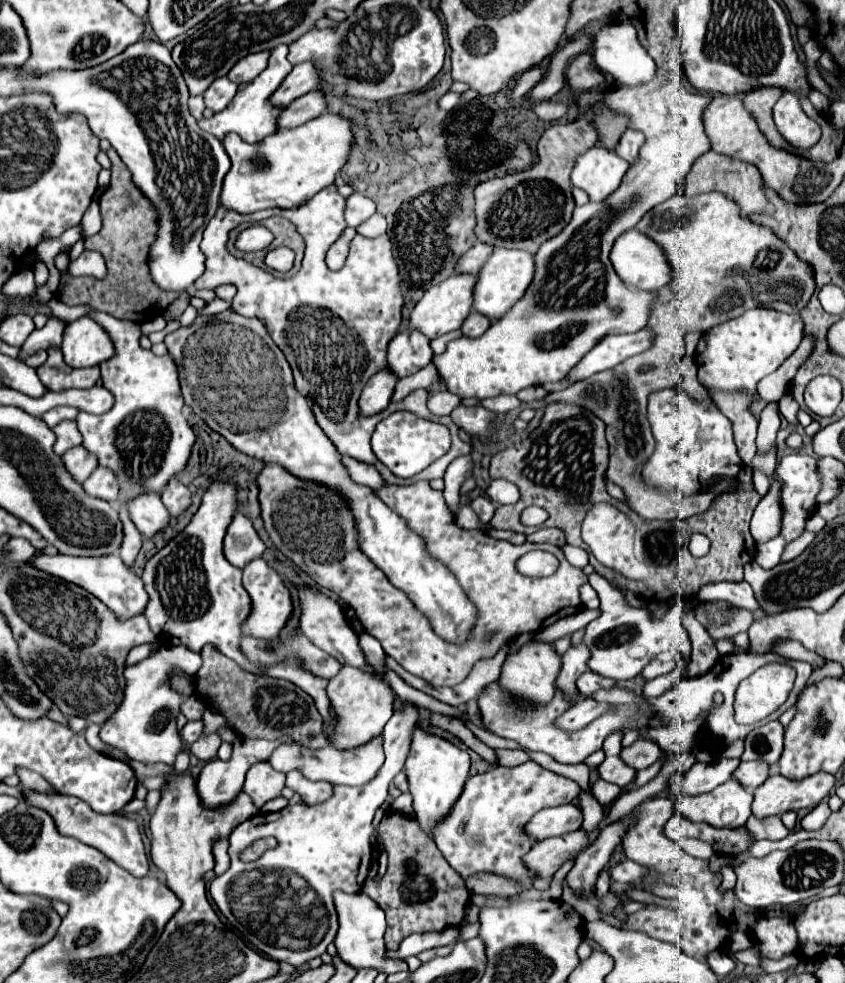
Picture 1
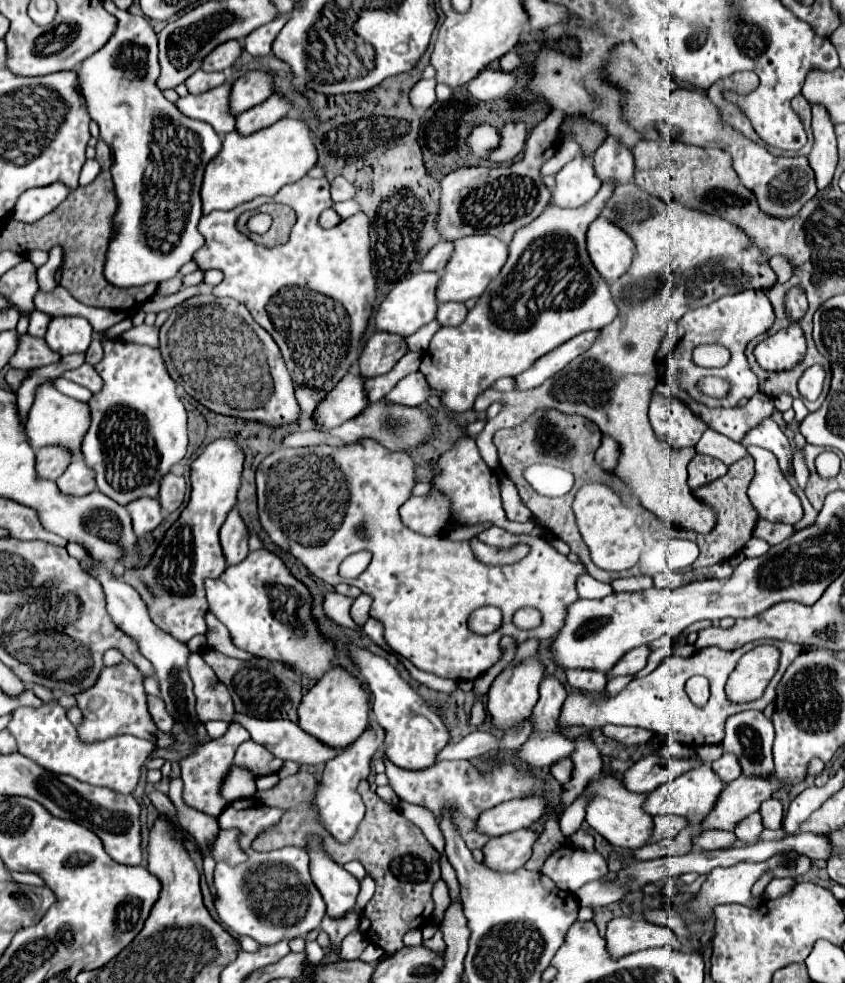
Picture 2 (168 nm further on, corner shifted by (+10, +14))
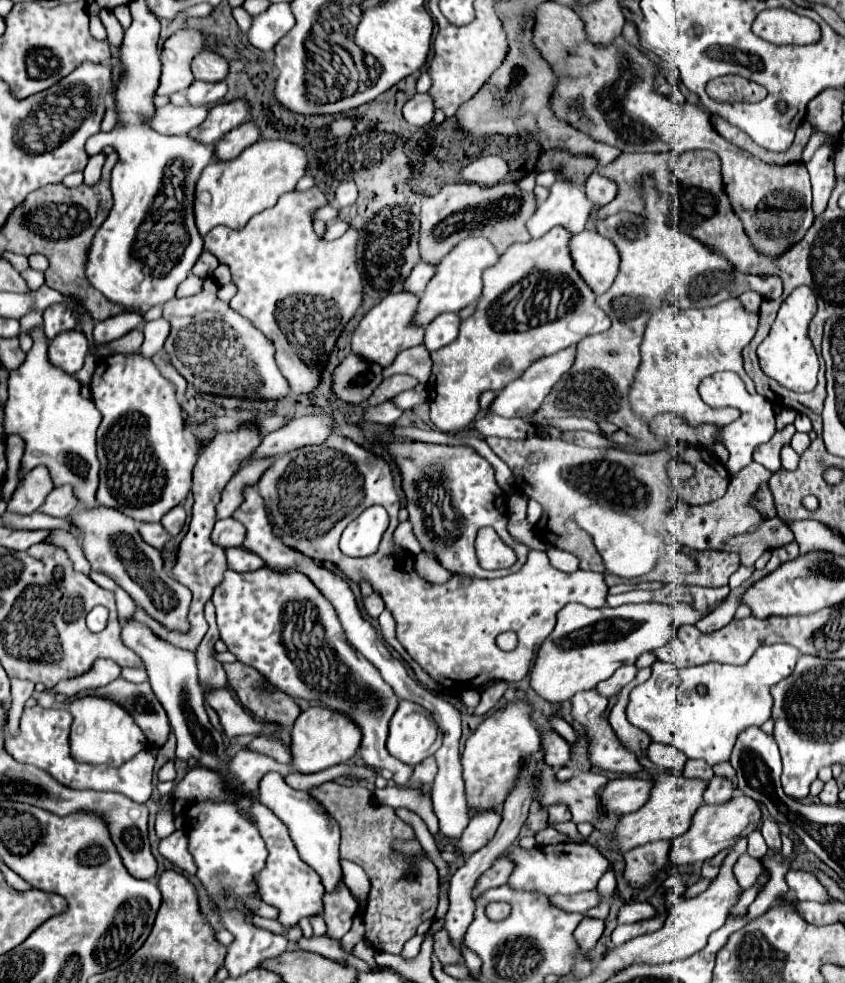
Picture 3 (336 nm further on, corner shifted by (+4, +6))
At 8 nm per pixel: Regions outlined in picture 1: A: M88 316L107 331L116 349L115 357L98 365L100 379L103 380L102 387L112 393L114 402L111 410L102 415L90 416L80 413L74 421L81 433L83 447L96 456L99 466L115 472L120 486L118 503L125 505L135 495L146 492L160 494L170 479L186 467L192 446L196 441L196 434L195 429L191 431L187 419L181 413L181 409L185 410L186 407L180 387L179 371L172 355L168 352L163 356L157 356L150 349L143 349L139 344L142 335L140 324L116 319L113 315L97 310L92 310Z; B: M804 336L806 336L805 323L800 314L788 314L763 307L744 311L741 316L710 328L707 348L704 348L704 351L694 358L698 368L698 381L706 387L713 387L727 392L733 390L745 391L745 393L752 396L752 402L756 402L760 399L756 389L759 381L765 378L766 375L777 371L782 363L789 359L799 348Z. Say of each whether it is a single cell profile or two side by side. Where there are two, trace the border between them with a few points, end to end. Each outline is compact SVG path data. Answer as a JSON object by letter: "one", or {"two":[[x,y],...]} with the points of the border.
{"A":"one","B":"one"}

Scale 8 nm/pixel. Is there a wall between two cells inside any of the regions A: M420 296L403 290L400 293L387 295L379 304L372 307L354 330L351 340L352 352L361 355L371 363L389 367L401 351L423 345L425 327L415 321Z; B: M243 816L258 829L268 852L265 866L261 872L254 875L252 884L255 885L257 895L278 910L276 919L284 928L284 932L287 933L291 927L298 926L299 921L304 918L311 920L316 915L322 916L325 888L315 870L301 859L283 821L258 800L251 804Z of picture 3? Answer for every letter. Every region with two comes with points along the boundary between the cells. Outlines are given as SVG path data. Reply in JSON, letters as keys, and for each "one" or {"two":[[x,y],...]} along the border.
{"A":"one","B":"one"}

